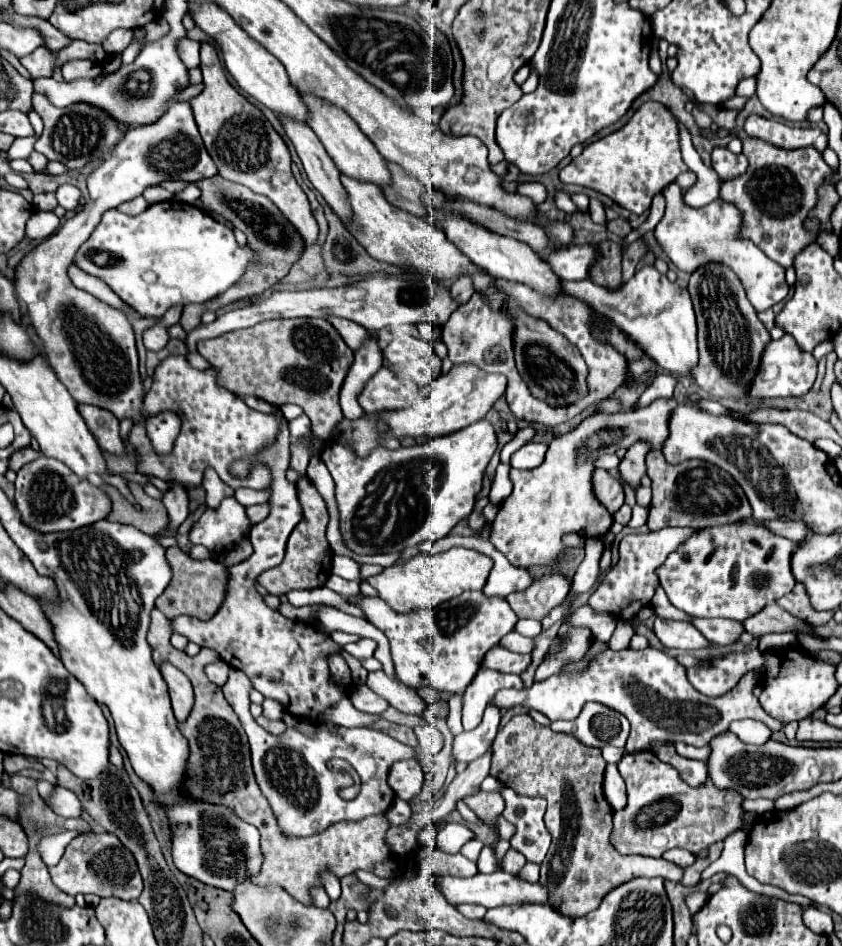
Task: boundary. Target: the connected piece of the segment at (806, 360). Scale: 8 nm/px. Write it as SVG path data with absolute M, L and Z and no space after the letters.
M783 335L781 339L767 343L761 355L759 369L749 385L749 397L757 401L777 397L799 397L813 387L815 377L817 377L817 361L813 359L813 355L799 351L799 347L795 347L795 339L791 339L791 335Z

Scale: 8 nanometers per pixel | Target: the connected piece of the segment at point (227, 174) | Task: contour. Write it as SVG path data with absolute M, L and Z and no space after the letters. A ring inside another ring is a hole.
M201 45L201 71L205 89L191 101L191 109L195 115L195 123L203 137L203 143L219 167L219 175L249 187L251 191L269 197L281 213L295 225L295 229L303 235L305 245L313 245L317 241L317 223L313 219L307 195L297 185L291 173L291 155L283 139L275 133L271 123L263 117L263 113L251 105L241 93L237 93L225 77L225 69L219 61L219 55L213 45Z

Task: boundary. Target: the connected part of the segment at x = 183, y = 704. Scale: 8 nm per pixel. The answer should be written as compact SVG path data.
M169 661L161 663L161 675L163 675L163 679L165 679L167 687L169 687L175 719L177 721L187 719L187 715L191 713L191 707L193 707L191 681L177 667L173 667Z

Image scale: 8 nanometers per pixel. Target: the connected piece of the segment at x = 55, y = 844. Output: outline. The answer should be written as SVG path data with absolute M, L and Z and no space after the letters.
M65 831L61 834L43 837L39 842L39 853L44 863L55 866L61 859L65 848L72 839L82 833L77 831Z

